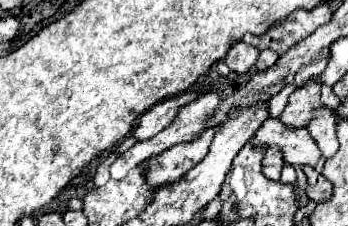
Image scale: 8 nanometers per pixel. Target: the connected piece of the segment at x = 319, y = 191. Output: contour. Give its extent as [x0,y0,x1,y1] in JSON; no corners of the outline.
[303,165,331,203]

